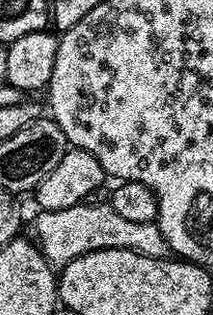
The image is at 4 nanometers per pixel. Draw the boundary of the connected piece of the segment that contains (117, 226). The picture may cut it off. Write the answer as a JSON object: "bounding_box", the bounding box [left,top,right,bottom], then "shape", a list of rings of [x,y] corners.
{"bounding_box":[34,204,169,268],"shape":[[[81,204],[70,208],[62,208],[61,210],[40,210],[37,213],[36,235],[34,235],[34,238],[43,252],[44,258],[54,268],[63,268],[66,264],[70,264],[70,260],[95,250],[133,250],[142,256],[150,256],[151,258],[169,257],[168,245],[155,222],[134,224],[123,216],[118,216],[118,212],[114,212],[114,208],[110,204],[104,204],[104,206],[88,205],[92,204]]]}

